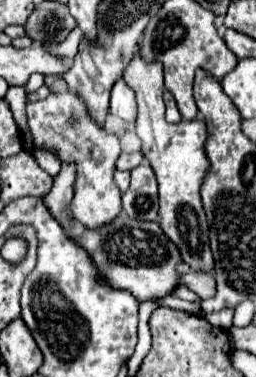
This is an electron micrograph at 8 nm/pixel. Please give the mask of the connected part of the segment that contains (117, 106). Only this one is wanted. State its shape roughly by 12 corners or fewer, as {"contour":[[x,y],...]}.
{"contour":[[120,79],[112,89],[110,113],[136,123],[134,91]]}

